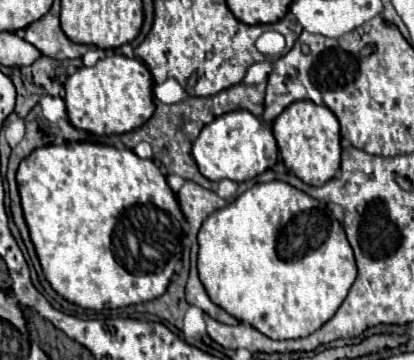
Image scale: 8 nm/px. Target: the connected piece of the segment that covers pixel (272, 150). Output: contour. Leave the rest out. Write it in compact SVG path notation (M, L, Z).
M231 111L215 117L209 125L205 125L199 137L193 141L193 157L199 165L201 175L209 181L251 181L265 169L273 167L277 161L279 149L273 133L261 125L261 121L249 111Z

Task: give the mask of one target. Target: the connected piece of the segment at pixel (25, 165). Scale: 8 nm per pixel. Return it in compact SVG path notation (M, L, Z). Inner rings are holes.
M77 141L63 143L63 145L45 145L35 149L31 155L27 155L19 169L17 169L17 185L19 185L19 195L21 195L21 207L25 213L25 221L31 233L31 241L35 245L41 269L45 273L45 279L49 281L49 285L69 303L75 303L83 309L117 309L117 307L127 307L127 305L135 305L135 303L145 303L151 299L157 299L159 295L165 293L169 279L175 271L175 265L181 261L183 255L183 223L185 217L179 209L177 197L171 191L171 187L165 181L165 175L159 171L159 167L151 161L151 159L139 159L131 149L125 147L117 148L111 145Z

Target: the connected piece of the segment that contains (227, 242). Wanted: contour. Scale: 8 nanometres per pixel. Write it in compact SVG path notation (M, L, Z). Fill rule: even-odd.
M283 181L257 183L203 221L199 229L197 269L215 305L271 339L301 339L315 333L335 315L357 273L343 225L331 215L327 205Z

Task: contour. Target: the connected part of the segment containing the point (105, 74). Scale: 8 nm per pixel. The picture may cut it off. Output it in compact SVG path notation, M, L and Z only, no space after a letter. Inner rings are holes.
M107 55L93 67L81 67L65 81L65 107L69 123L77 129L95 135L127 133L141 127L151 113L153 105L153 81L143 61L125 55Z

